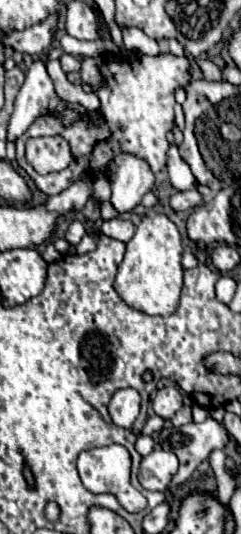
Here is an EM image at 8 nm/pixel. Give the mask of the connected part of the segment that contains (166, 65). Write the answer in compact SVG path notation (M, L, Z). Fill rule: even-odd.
M162 53L158 57L138 57L138 59L116 59L108 57L100 65L100 75L104 83L94 91L100 99L100 117L88 117L86 121L76 119L70 125L64 125L56 115L44 115L30 125L30 129L16 139L16 161L18 165L34 179L36 187L46 195L58 195L68 189L72 183L80 181L82 177L110 177L112 165L116 155L130 153L140 157L148 163L152 173L158 173L166 163L168 141L166 133L172 129L174 123L174 91L178 85L188 85L188 59L174 57L170 53ZM44 135L60 135L68 141L72 149L72 163L58 173L38 175L24 159L24 143L30 137L44 137Z

